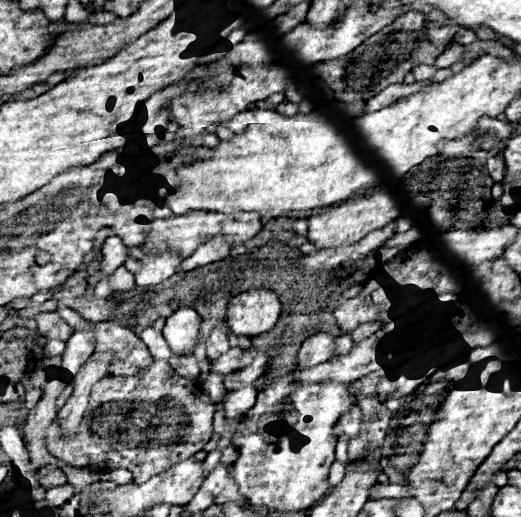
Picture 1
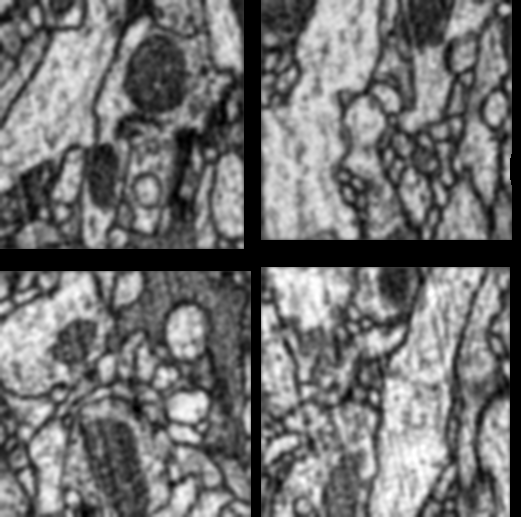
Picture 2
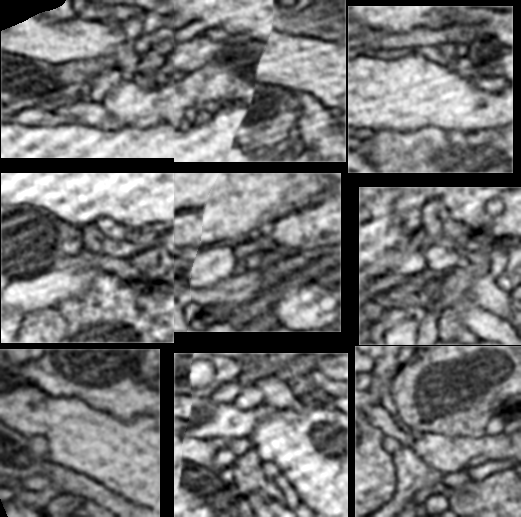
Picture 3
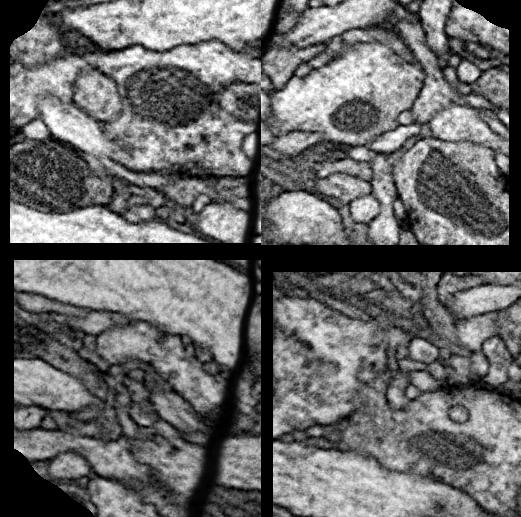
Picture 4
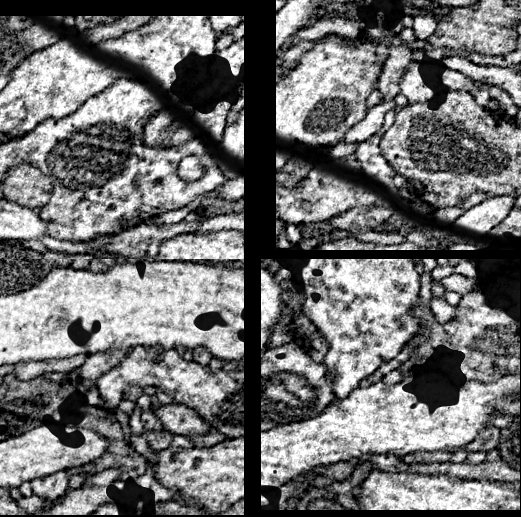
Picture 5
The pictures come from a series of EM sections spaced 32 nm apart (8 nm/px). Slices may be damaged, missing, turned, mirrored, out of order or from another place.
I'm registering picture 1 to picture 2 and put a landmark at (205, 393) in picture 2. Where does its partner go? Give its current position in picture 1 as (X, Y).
(190, 311)

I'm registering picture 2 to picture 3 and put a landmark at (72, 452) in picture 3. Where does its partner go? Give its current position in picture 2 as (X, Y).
(62, 50)

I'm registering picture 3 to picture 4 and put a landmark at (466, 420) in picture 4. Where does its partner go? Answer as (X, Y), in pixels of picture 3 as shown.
(502, 203)

